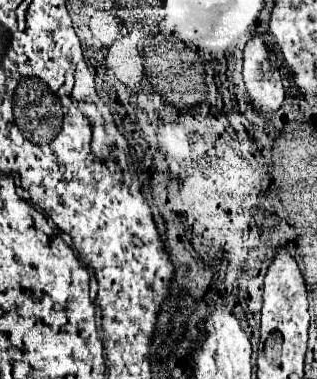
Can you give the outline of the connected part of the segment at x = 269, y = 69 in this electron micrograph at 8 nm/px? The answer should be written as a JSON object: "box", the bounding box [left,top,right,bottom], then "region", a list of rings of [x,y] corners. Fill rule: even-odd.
{"box":[244,36,284,114],"region":[[[252,36],[244,48],[244,84],[252,104],[266,114],[278,110],[284,100],[284,86],[278,66],[270,60],[260,36]]]}

